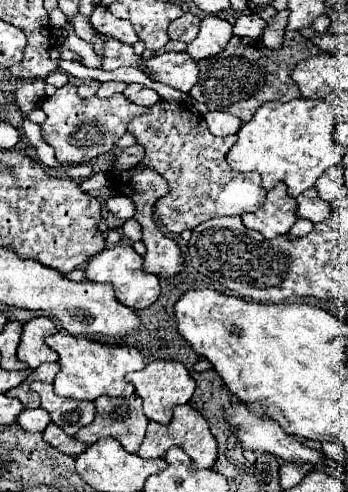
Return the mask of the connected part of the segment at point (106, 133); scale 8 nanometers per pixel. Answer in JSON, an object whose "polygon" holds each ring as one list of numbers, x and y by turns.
{"polygon":[[65,85,57,89,51,97,45,97,41,103,41,109,47,115,45,123,41,125,41,135,45,143,55,149,57,161,63,165,81,165,111,151,115,141,127,131,129,121,145,113,147,107,133,105,121,93,109,99,99,99,99,97,81,99,79,95,69,91,69,85]]}

